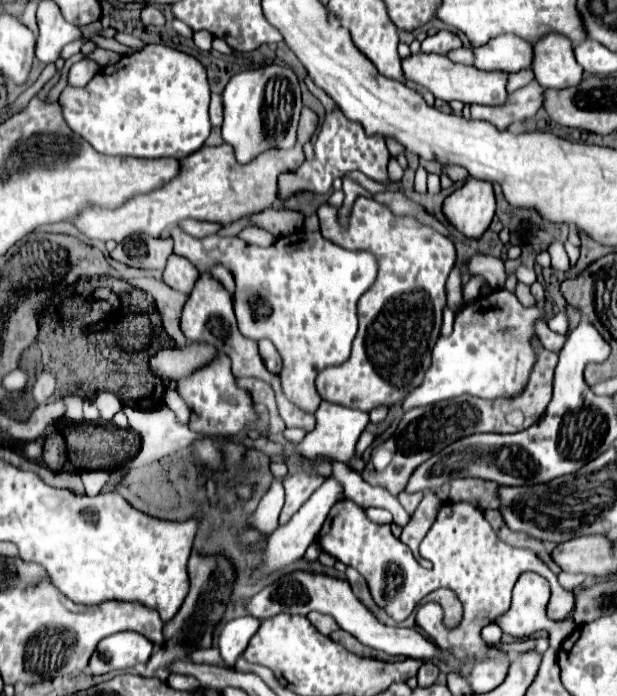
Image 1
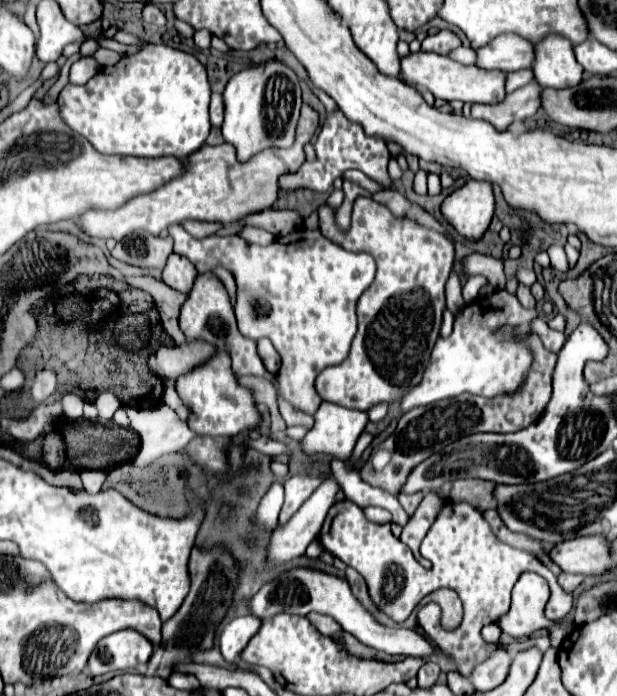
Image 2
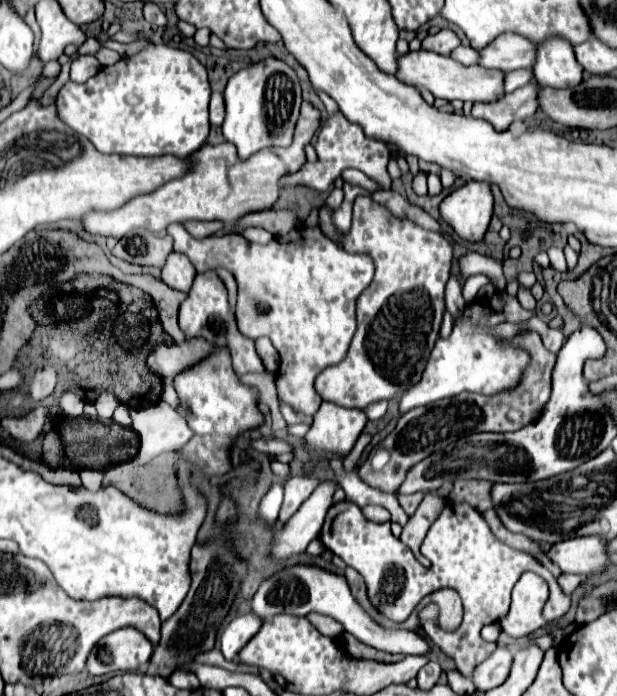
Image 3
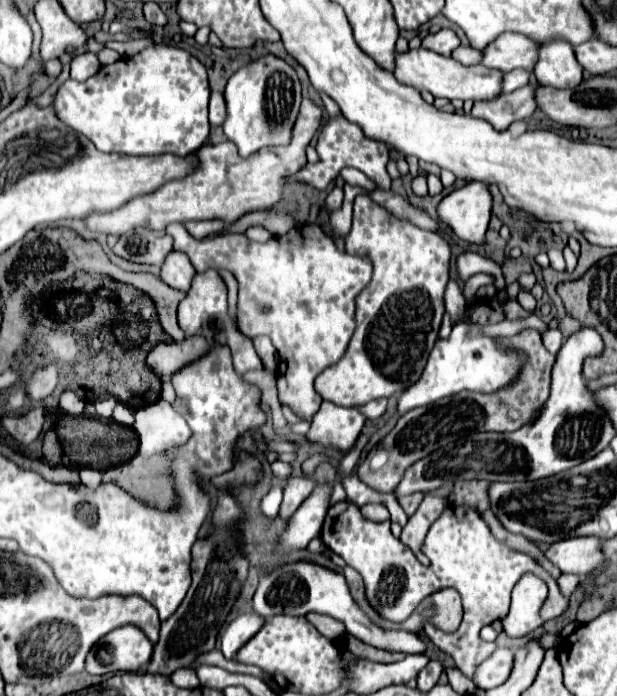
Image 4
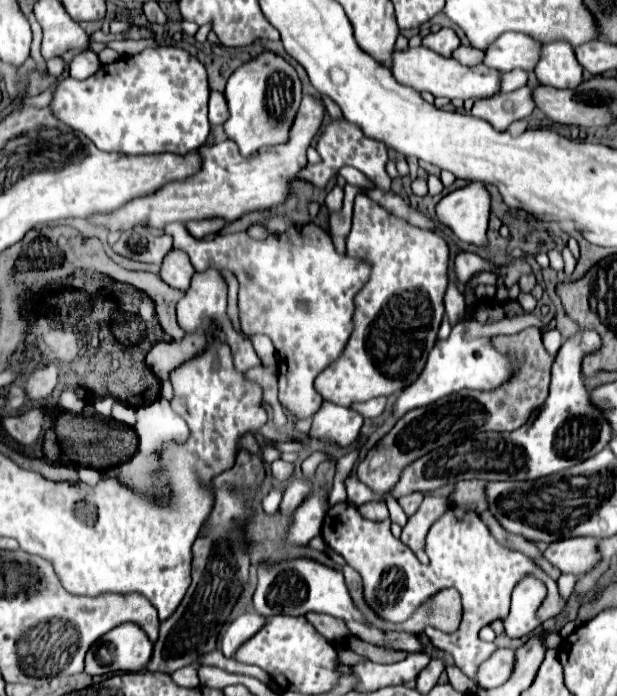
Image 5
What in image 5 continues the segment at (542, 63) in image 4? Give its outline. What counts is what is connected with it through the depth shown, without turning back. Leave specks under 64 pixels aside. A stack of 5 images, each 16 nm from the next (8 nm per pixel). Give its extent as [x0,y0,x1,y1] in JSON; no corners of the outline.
[534,42,582,88]

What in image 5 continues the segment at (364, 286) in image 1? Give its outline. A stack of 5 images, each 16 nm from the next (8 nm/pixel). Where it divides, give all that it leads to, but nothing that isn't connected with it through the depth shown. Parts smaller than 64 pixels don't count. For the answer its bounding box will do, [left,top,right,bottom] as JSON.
[164,222,370,418]

